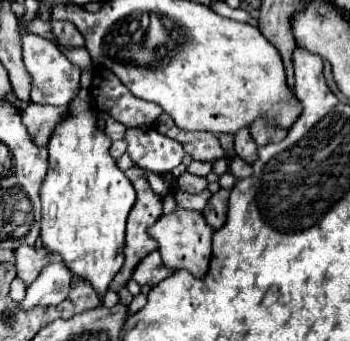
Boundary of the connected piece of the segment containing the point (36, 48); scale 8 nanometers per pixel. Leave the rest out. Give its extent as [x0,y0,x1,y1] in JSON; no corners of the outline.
[22,33,80,105]

